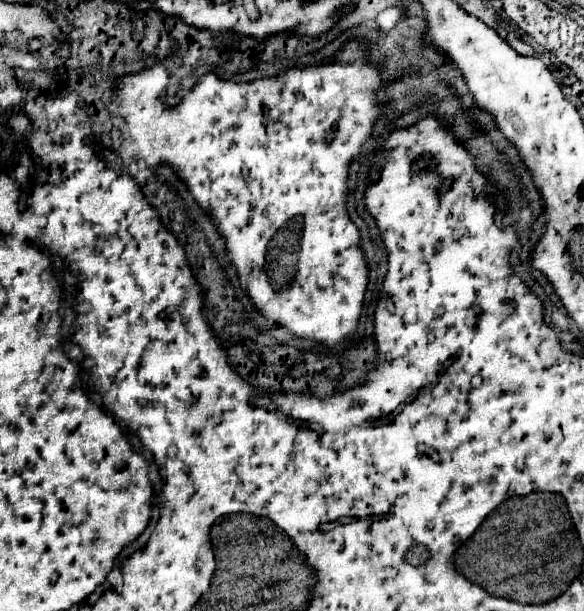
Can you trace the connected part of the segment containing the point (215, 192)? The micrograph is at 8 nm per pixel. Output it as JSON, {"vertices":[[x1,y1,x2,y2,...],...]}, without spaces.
{"vertices":[[350,42,350,44,346,44,346,46,344,46,344,50,336,56,334,64,332,64,332,62,328,62,326,66,310,66,310,68,302,68,302,70,300,70,300,68,292,68,292,70,288,70,288,72,284,72,284,74,276,76,276,78,268,78,268,80,266,80,266,78,260,78,260,80,254,80,254,82,248,82,248,84,224,82,224,80,216,78,214,74,208,74,208,78,204,78,204,82,200,82,200,86,196,86,196,90,192,90,192,94,186,94,186,98,182,100,182,104,178,104,176,108,166,108,166,106,162,104,164,86,168,86,168,74,164,74,164,70,160,70,160,66,152,66,152,70,144,70,144,72,140,72,140,74,134,74,132,78,124,78,124,82,120,82,120,90,116,90,116,112,118,112,118,116,122,116,122,118,128,122,128,126,130,126,130,136,136,140,136,144,144,146,144,156,146,156,148,160,158,160,158,162,166,162,166,164,174,166,176,174,178,174,178,176,186,182,188,190,190,190,190,192,192,192,192,196,198,200,198,204,200,204,200,206,204,206,204,208,210,212,212,220,220,226,220,232,222,232,222,236,226,238,226,250,228,250,228,256,230,256,232,264,234,264,234,266,236,266,236,270,238,270,240,284,248,290,248,296,254,300,256,308,258,308,258,310,260,310,266,318,276,320,282,328,292,330,296,336,300,336,300,338,310,338,310,340,320,340,320,342,324,342,328,348,334,348,340,340,344,340,344,338,348,338,348,336,352,336,352,334,356,332,358,318,360,318,360,314,362,314,362,300,364,300,364,292,366,292,366,282,368,282,368,264,366,264,366,258,364,258,362,248,360,248,360,244,358,244,358,240,360,240,360,232,358,232,358,228,354,226,354,222,350,220,350,216,348,216,348,212,346,212,346,204,344,204,344,202,346,202,348,166,350,166,352,158,354,158,354,156,358,156,358,152,360,152,362,144,366,142,366,138,368,138,368,136,370,136,370,132,372,132,372,124,374,124,374,120,378,118,378,114,380,114,380,112,382,112,382,108,384,108,384,104,382,104,382,102,378,102,380,98,384,98,384,86,382,86,382,82,380,82,380,72,378,72,378,68,376,68,376,66,372,66,372,64,368,64,368,60,366,60,368,50,370,50,370,46,368,46,368,44,364,44,364,42]]}

